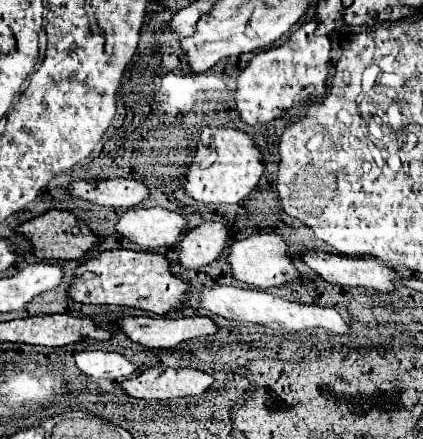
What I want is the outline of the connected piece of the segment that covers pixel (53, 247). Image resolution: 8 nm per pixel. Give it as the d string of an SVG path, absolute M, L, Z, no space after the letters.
M47 211L41 217L25 221L21 227L17 227L17 231L29 237L33 243L33 253L39 259L79 259L101 241L101 237L89 229L89 221L79 219L71 211Z

